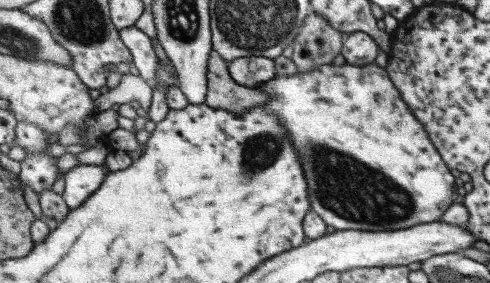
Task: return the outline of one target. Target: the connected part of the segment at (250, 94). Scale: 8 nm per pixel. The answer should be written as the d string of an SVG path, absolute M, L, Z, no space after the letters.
M213 49L208 59L208 92L205 104L214 109L226 109L241 114L252 106L263 105L270 101L271 95L260 88L246 88L239 85L228 73L227 63Z

